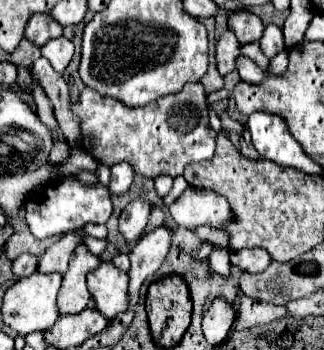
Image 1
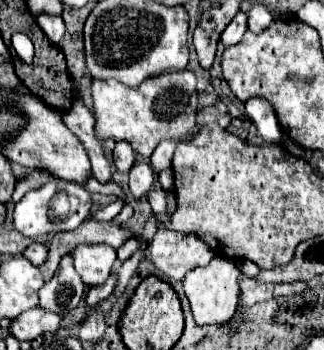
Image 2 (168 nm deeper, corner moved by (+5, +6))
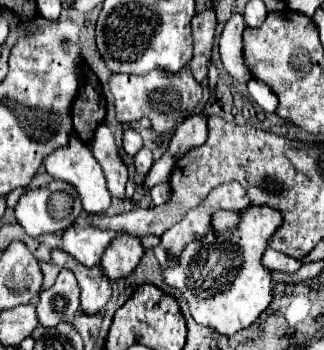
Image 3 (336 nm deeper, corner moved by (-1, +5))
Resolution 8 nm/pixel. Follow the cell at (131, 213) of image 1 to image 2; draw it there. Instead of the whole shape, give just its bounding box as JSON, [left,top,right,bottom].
[128,160,154,198]

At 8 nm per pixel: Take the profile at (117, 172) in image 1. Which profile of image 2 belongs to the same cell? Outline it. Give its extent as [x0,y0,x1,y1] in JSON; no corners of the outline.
[114,142,136,172]

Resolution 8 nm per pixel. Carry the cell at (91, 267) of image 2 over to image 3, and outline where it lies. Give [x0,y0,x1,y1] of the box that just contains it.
[62,225,114,267]

